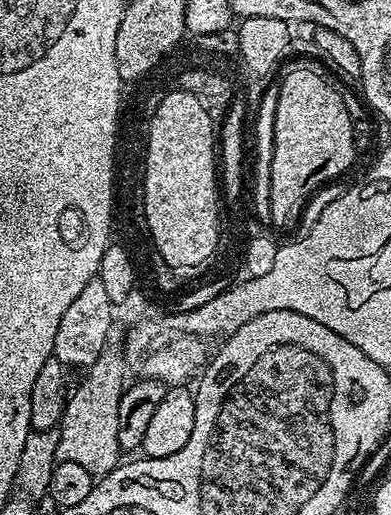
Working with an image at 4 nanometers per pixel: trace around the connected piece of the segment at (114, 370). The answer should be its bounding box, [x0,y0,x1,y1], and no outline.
[22,347,126,481]

